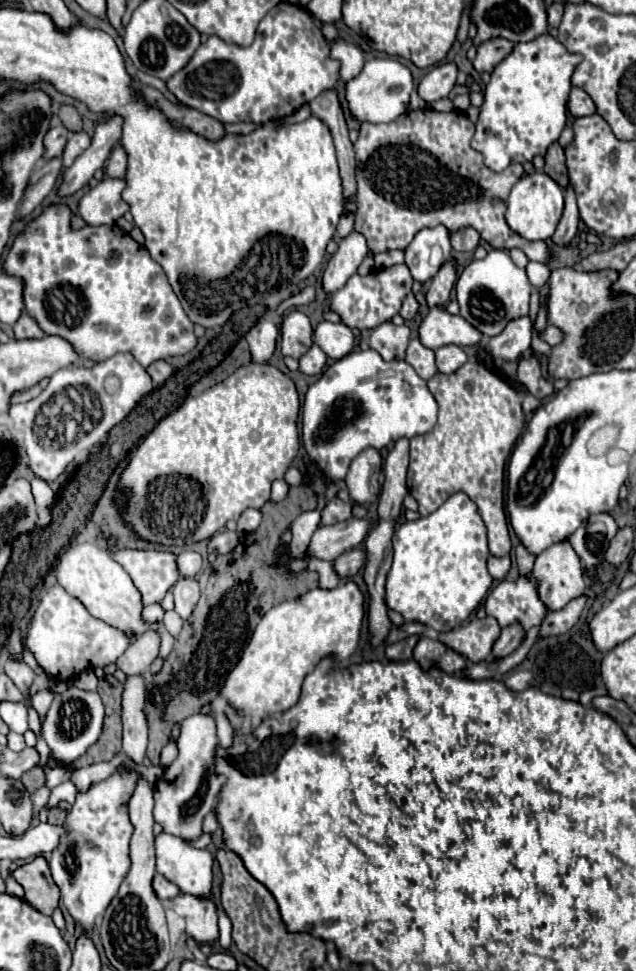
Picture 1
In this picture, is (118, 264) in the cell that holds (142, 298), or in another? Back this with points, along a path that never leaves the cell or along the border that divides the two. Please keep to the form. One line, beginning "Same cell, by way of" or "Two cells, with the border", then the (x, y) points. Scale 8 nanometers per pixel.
Same cell, by way of (131, 299)

